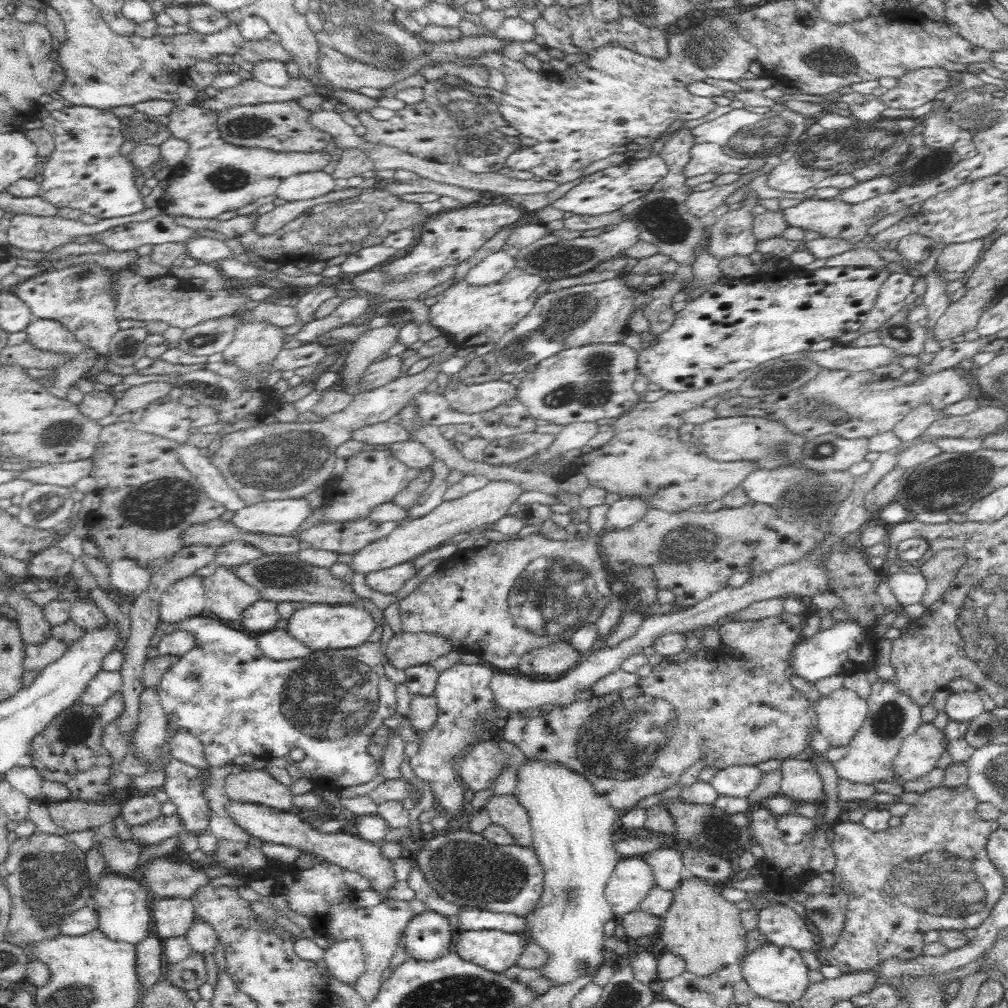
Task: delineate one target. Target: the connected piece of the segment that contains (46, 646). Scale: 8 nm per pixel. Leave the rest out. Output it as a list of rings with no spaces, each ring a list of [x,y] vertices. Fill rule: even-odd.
[[[50,638],[42,644],[32,644],[28,641],[22,641],[23,643],[23,658],[22,664],[26,672],[30,670],[40,671],[48,664],[52,664],[52,661],[60,658],[67,649],[67,646],[60,640]]]

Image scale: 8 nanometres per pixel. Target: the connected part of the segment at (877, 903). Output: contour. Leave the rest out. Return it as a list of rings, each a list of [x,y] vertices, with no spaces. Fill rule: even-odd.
[[[966,785],[958,786],[958,788],[945,788],[940,786],[929,792],[922,793],[920,800],[912,805],[908,812],[903,816],[901,823],[896,827],[888,827],[883,832],[873,832],[862,825],[862,823],[842,822],[835,823],[833,833],[835,837],[830,842],[836,856],[836,867],[832,871],[834,880],[832,885],[843,890],[848,897],[846,908],[845,926],[836,940],[836,944],[829,950],[823,950],[820,956],[826,958],[826,962],[832,966],[838,966],[843,974],[856,973],[858,971],[868,971],[877,964],[883,963],[886,959],[892,957],[898,960],[908,960],[922,954],[921,935],[926,934],[929,930],[964,930],[965,928],[976,928],[980,923],[988,918],[989,912],[992,912],[994,905],[1003,894],[1004,877],[1000,875],[1000,870],[992,865],[991,858],[988,857],[987,840],[988,835],[998,828],[995,820],[982,820],[977,813],[978,802],[973,793]]]

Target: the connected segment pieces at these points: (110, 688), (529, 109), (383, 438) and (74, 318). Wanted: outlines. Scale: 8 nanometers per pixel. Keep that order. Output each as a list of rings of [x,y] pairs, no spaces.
[[[100,669],[89,681],[79,702],[97,707],[104,704],[110,696],[122,688],[122,675],[118,672],[106,672]]]
[[[698,8],[690,12],[690,20],[688,25],[681,25],[679,28],[674,28],[668,30],[667,38],[667,48],[668,56],[666,59],[657,60],[652,59],[648,56],[643,56],[636,51],[631,51],[630,49],[622,47],[614,47],[612,45],[602,46],[602,48],[596,48],[596,50],[590,50],[588,52],[589,59],[585,61],[578,62],[577,64],[569,66],[563,74],[560,72],[551,70],[551,71],[538,71],[534,72],[528,70],[523,64],[523,62],[513,61],[509,58],[506,58],[501,52],[486,52],[478,58],[454,58],[450,64],[454,64],[460,69],[464,66],[484,66],[488,69],[497,69],[500,71],[504,77],[506,77],[506,83],[503,86],[502,98],[499,106],[499,112],[501,116],[507,122],[508,126],[512,126],[514,130],[518,130],[519,134],[522,136],[528,136],[528,138],[534,138],[536,144],[534,146],[527,146],[521,149],[515,149],[515,151],[508,156],[505,160],[505,166],[510,167],[513,170],[526,170],[526,172],[532,172],[534,176],[540,176],[544,180],[552,180],[558,182],[558,184],[564,184],[570,182],[571,180],[576,180],[576,178],[582,176],[584,168],[590,166],[592,162],[596,160],[602,160],[602,158],[608,158],[608,156],[614,156],[614,151],[618,146],[631,145],[635,139],[638,137],[644,138],[644,136],[650,136],[652,140],[655,140],[660,135],[663,134],[665,130],[674,122],[675,120],[698,120],[698,118],[703,116],[708,116],[708,112],[712,113],[712,110],[719,105],[728,105],[728,98],[731,96],[694,96],[691,92],[688,92],[688,84],[692,84],[696,81],[703,81],[704,78],[716,78],[724,80],[727,85],[728,83],[735,83],[738,79],[742,78],[751,64],[759,63],[757,49],[748,43],[744,39],[740,38],[740,35],[736,34],[736,31],[732,30],[732,16],[731,11],[719,11],[713,13],[708,8]]]
[[[394,420],[380,422],[364,428],[359,428],[351,434],[351,438],[356,442],[374,444],[374,446],[405,441],[409,438],[409,432]]]
[[[78,264],[78,266],[68,266],[68,268],[63,269],[51,269],[44,273],[36,274],[34,277],[26,280],[22,280],[16,288],[12,291],[16,294],[17,298],[20,298],[30,309],[34,320],[54,320],[62,324],[69,332],[72,332],[76,336],[76,340],[79,340],[85,347],[91,348],[96,354],[107,354],[110,340],[119,331],[118,320],[115,316],[115,309],[117,306],[117,296],[115,296],[115,280],[113,280],[113,275],[117,274],[117,270],[114,268],[101,268],[98,264]]]

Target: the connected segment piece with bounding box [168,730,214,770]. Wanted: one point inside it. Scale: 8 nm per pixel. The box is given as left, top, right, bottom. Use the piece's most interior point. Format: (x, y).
(185, 747)

